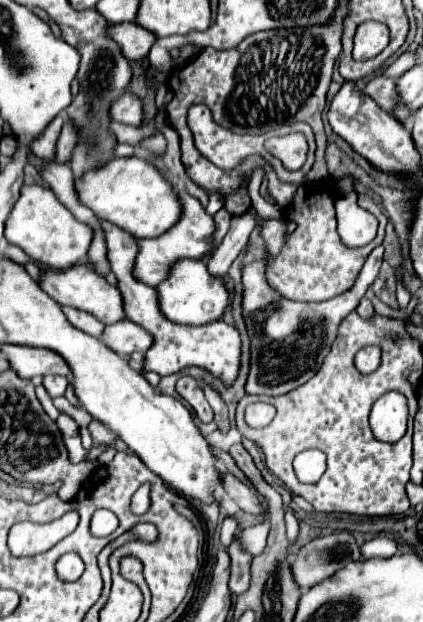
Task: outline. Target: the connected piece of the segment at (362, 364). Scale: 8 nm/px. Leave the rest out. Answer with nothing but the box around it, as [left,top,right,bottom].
[355,346,381,375]

